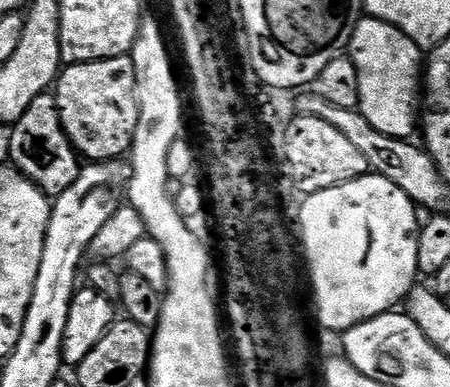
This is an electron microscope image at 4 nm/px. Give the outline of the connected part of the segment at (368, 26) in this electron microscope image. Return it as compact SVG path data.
M362 16L357 26L349 34L347 56L355 63L355 72L359 74L359 103L357 108L375 127L375 131L383 131L383 135L412 138L413 128L419 125L419 102L423 97L423 51L403 31L399 31L391 23L381 21L377 17Z

